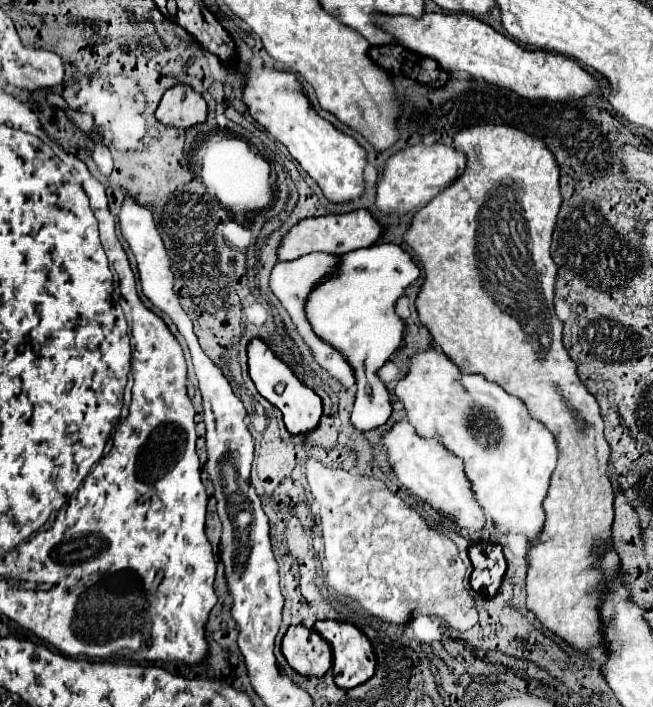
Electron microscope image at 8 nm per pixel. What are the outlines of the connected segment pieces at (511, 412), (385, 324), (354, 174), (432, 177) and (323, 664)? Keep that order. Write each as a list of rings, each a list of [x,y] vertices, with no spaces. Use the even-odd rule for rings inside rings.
[[[429,347],[409,357],[409,371],[397,383],[395,395],[403,401],[409,423],[423,437],[439,439],[465,463],[465,473],[473,481],[477,501],[485,515],[507,533],[523,535],[535,541],[543,529],[543,499],[547,495],[551,473],[557,465],[557,441],[553,433],[533,417],[527,407],[501,385],[481,375],[461,373],[457,365],[439,349]],[[469,409],[485,409],[497,419],[499,437],[475,437],[469,429]]]
[[[393,243],[341,255],[335,267],[333,275],[317,283],[307,295],[305,317],[315,335],[327,341],[327,345],[335,345],[351,365],[357,381],[351,425],[359,431],[369,431],[383,425],[391,415],[389,393],[379,381],[377,369],[401,343],[403,321],[395,313],[395,301],[403,295],[405,287],[419,277],[419,269],[411,255]]]
[[[251,69],[247,75],[243,101],[249,107],[251,117],[263,125],[277,141],[281,141],[293,159],[317,181],[327,201],[339,205],[359,199],[365,193],[363,169],[367,165],[367,151],[351,137],[337,131],[329,121],[319,117],[313,107],[307,105],[307,97],[293,73],[277,69]]]
[[[419,143],[415,147],[401,149],[385,161],[381,179],[377,181],[375,205],[383,215],[389,215],[391,211],[397,211],[399,215],[415,213],[421,207],[425,207],[447,185],[451,185],[463,173],[463,169],[465,169],[465,155],[449,145],[435,143],[427,147]]]
[[[291,625],[281,647],[287,663],[305,677],[323,677],[331,667],[331,645],[313,629]]]

